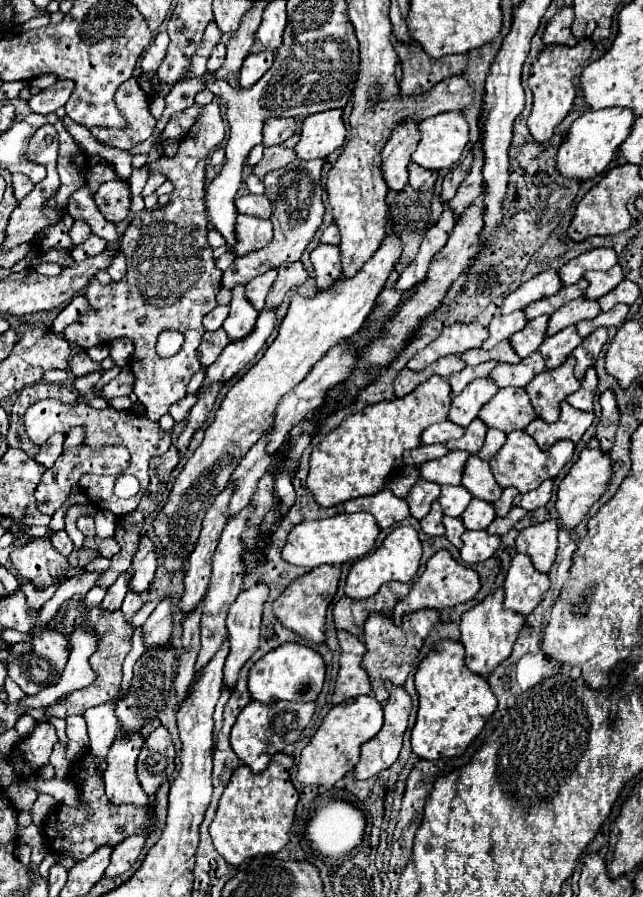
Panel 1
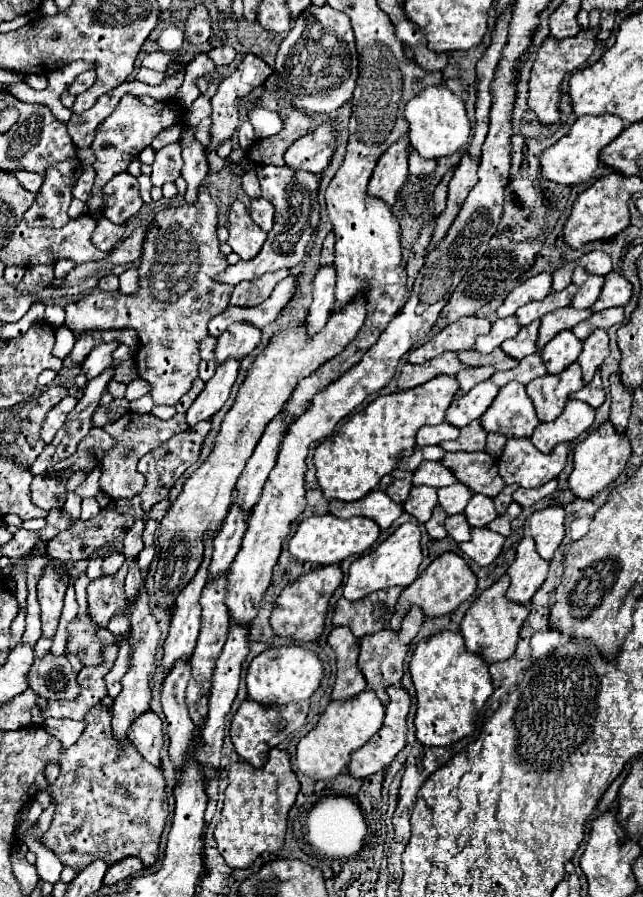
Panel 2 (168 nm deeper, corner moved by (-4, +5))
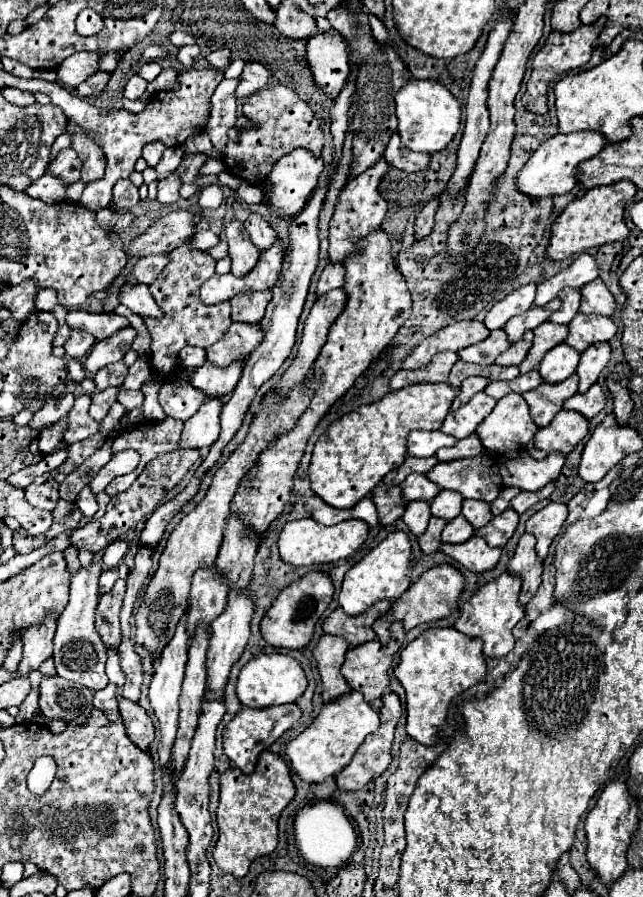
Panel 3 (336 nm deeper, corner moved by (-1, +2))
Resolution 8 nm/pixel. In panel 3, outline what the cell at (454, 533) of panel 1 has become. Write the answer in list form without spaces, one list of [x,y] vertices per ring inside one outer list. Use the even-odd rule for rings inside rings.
[[[458,515],[456,519],[452,519],[444,531],[442,531],[442,541],[444,543],[464,543],[474,535],[474,527],[466,521],[466,517]]]

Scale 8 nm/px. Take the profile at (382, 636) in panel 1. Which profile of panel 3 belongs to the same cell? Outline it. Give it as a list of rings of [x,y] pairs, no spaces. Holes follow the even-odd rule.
[[[394,623],[394,625],[390,627],[390,643],[388,643],[388,645],[382,645],[382,643],[376,639],[376,641],[358,645],[358,647],[354,647],[354,649],[348,649],[346,661],[344,661],[342,669],[340,669],[340,673],[344,675],[344,679],[346,679],[346,683],[350,685],[350,689],[360,691],[360,693],[364,695],[366,703],[368,703],[370,707],[374,707],[376,711],[380,711],[380,707],[382,707],[382,695],[390,691],[390,689],[388,689],[388,685],[390,685],[388,669],[392,667],[394,655],[398,653],[398,649],[400,649],[402,643],[404,643],[404,635],[406,635],[406,631],[404,631],[402,623]]]

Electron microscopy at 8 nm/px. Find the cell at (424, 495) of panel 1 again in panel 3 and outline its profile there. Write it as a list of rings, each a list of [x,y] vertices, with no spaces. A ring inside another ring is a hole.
[[[414,501],[406,507],[404,511],[404,517],[402,521],[408,525],[408,529],[414,533],[414,535],[422,535],[428,527],[428,521],[430,521],[430,505],[426,501]]]

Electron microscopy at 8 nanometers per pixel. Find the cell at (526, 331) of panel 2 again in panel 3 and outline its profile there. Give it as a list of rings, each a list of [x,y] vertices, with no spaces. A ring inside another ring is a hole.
[[[526,331],[518,343],[510,345],[510,349],[496,359],[496,365],[520,365],[530,347],[532,347],[532,331]]]

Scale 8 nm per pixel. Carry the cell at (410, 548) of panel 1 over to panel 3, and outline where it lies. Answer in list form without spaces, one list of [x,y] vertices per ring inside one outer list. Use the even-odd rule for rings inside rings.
[[[392,531],[378,547],[374,547],[362,561],[358,561],[344,577],[338,605],[346,615],[360,615],[380,599],[396,601],[410,585],[410,541],[404,531]]]

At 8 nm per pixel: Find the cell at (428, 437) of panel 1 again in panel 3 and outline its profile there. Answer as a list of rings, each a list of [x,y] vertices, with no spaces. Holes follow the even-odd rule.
[[[412,431],[408,435],[408,455],[412,457],[432,457],[442,447],[452,447],[456,439],[442,431]]]

